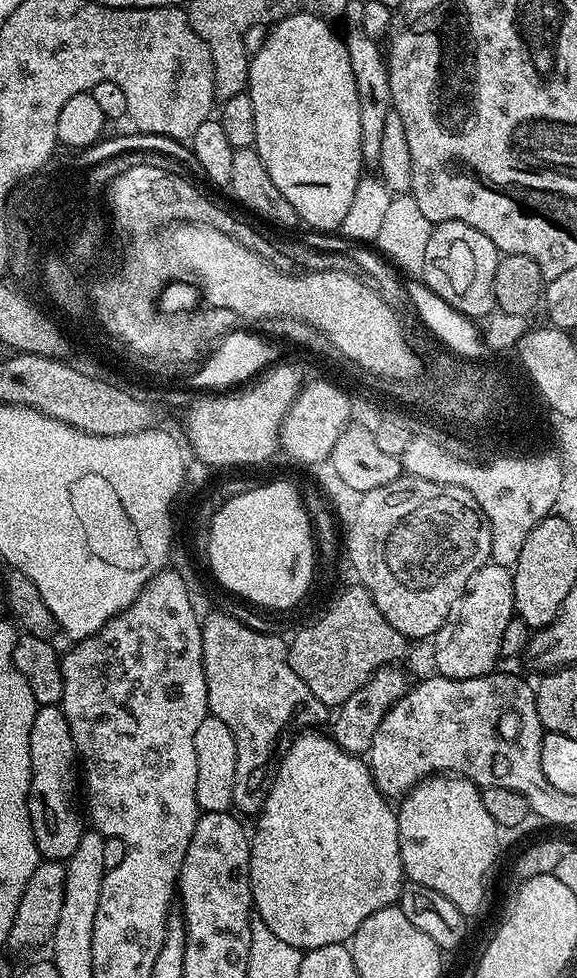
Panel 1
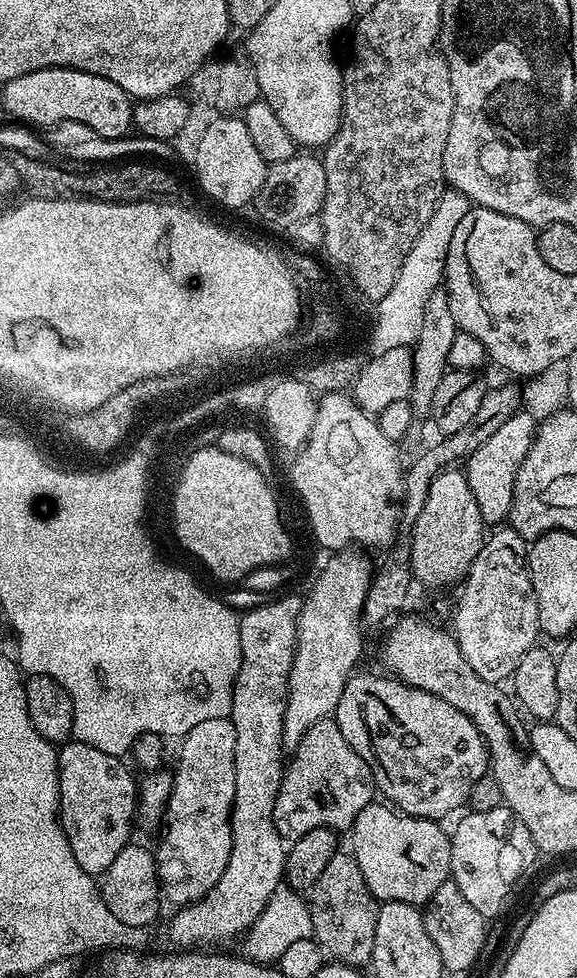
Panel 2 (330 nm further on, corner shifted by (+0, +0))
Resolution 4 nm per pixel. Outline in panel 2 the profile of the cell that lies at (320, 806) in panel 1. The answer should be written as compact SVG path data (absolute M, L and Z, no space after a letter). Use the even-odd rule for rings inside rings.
M373 802L352 823L350 853L361 868L366 886L380 902L397 900L427 905L438 886L449 883L451 835L445 825L417 816L405 816L384 802ZM380 803L380 804L379 804Z

